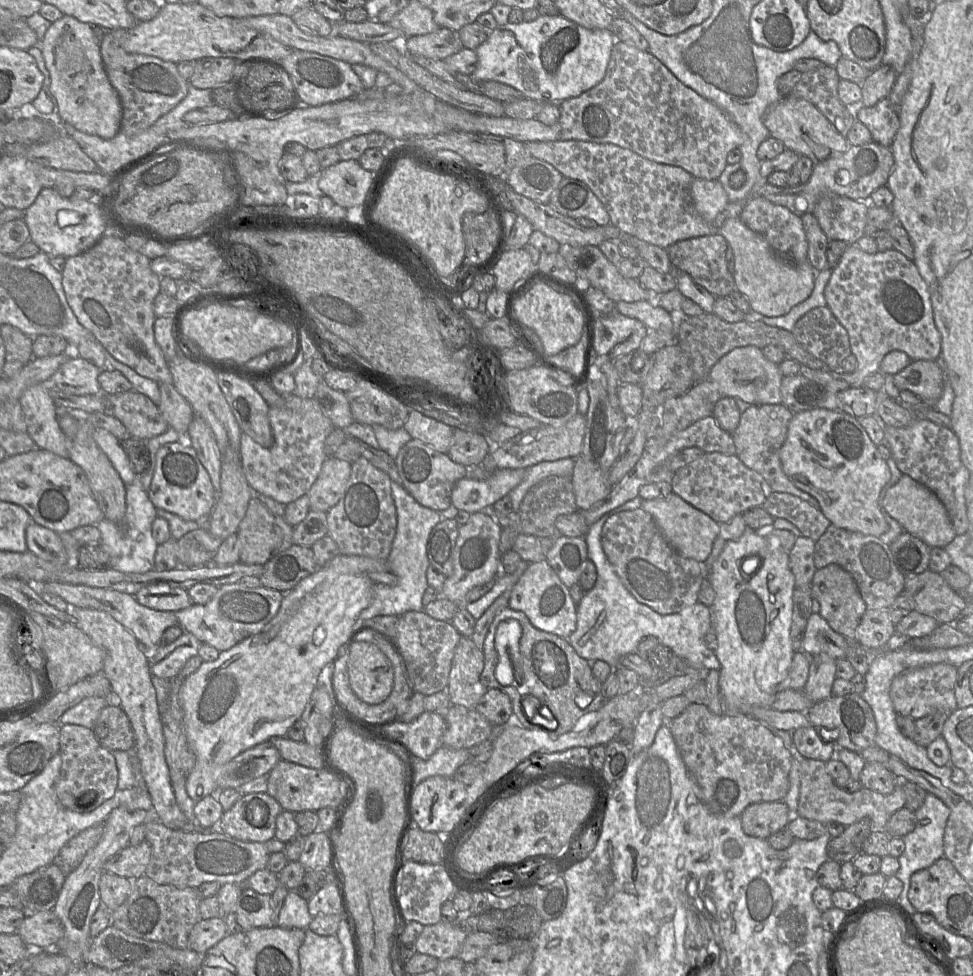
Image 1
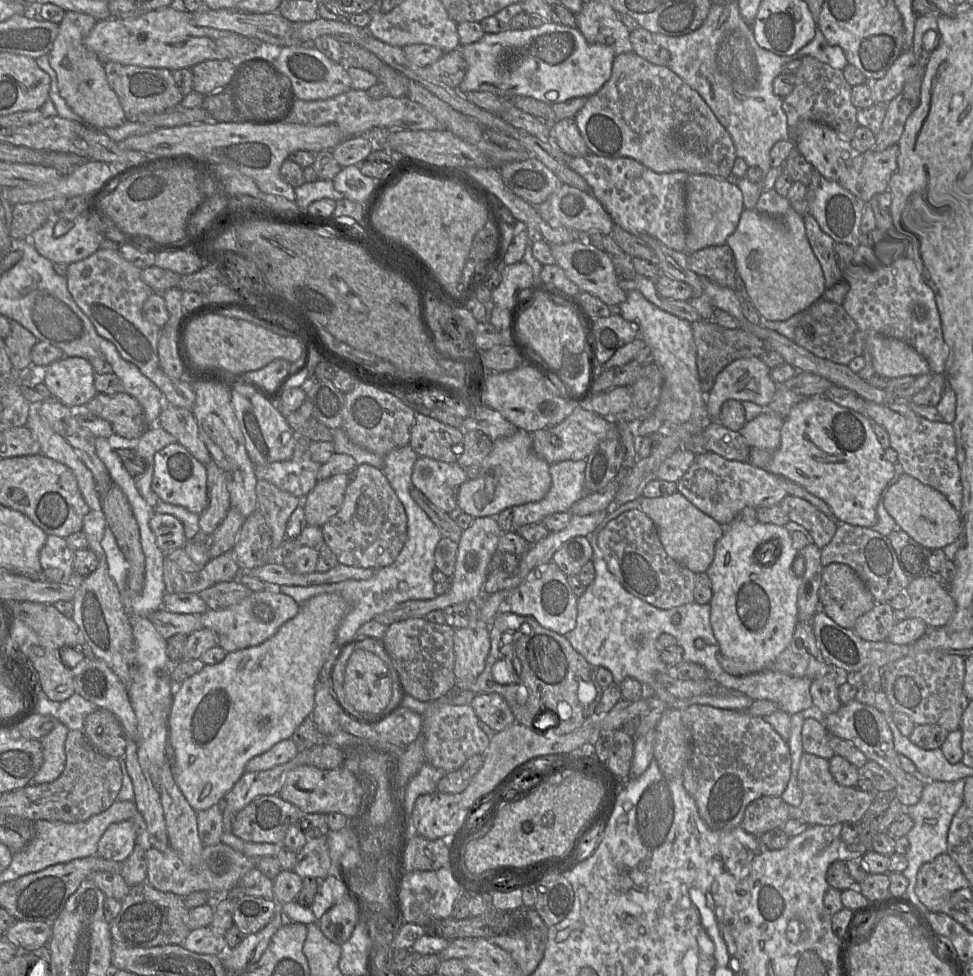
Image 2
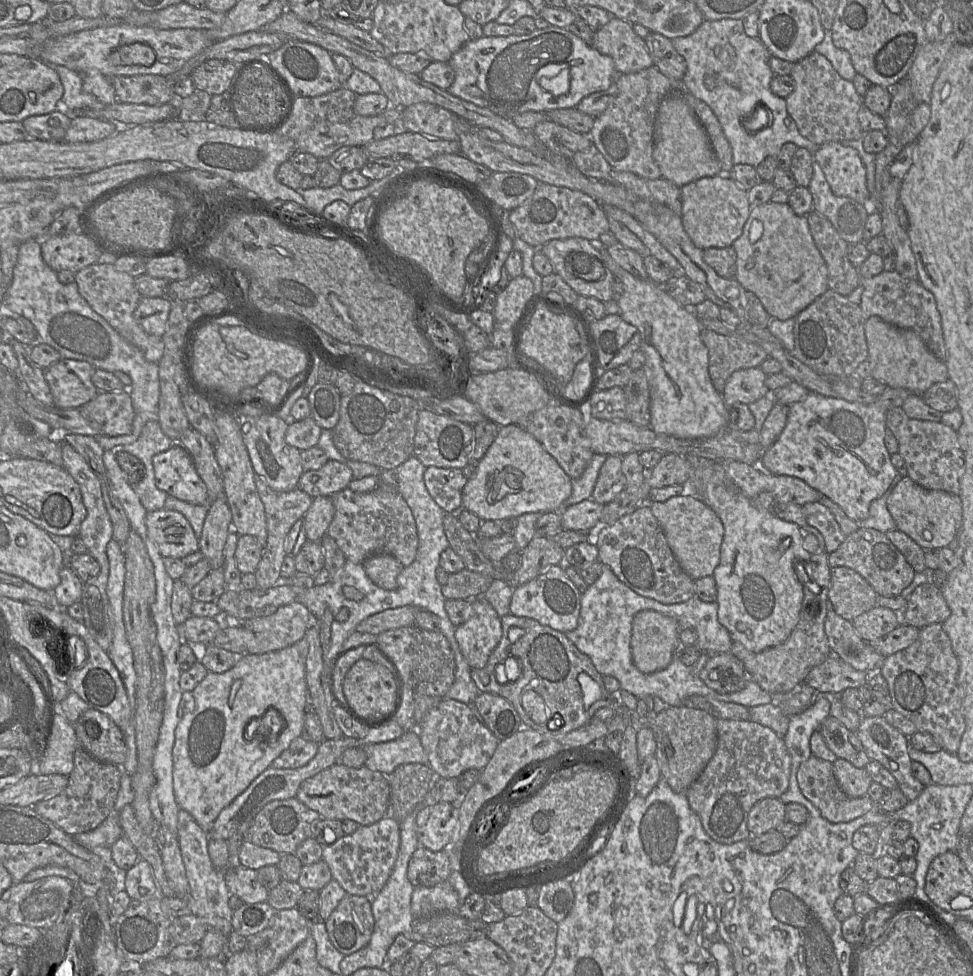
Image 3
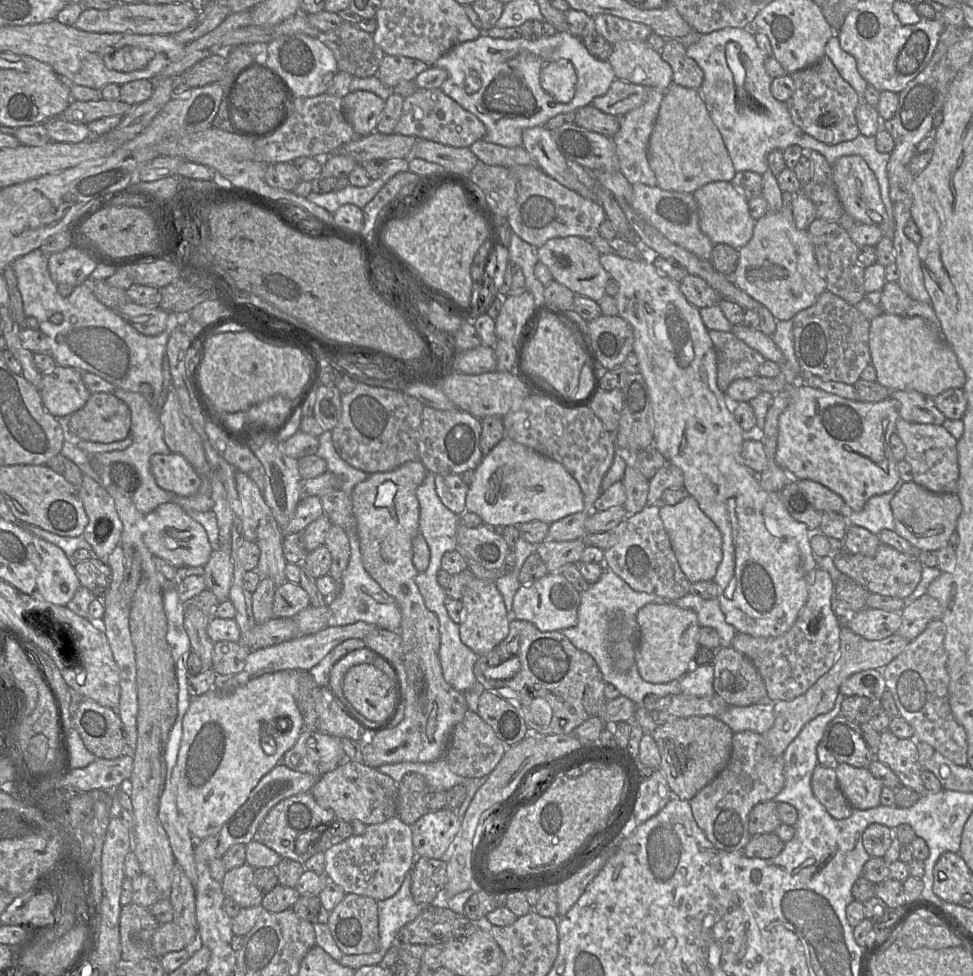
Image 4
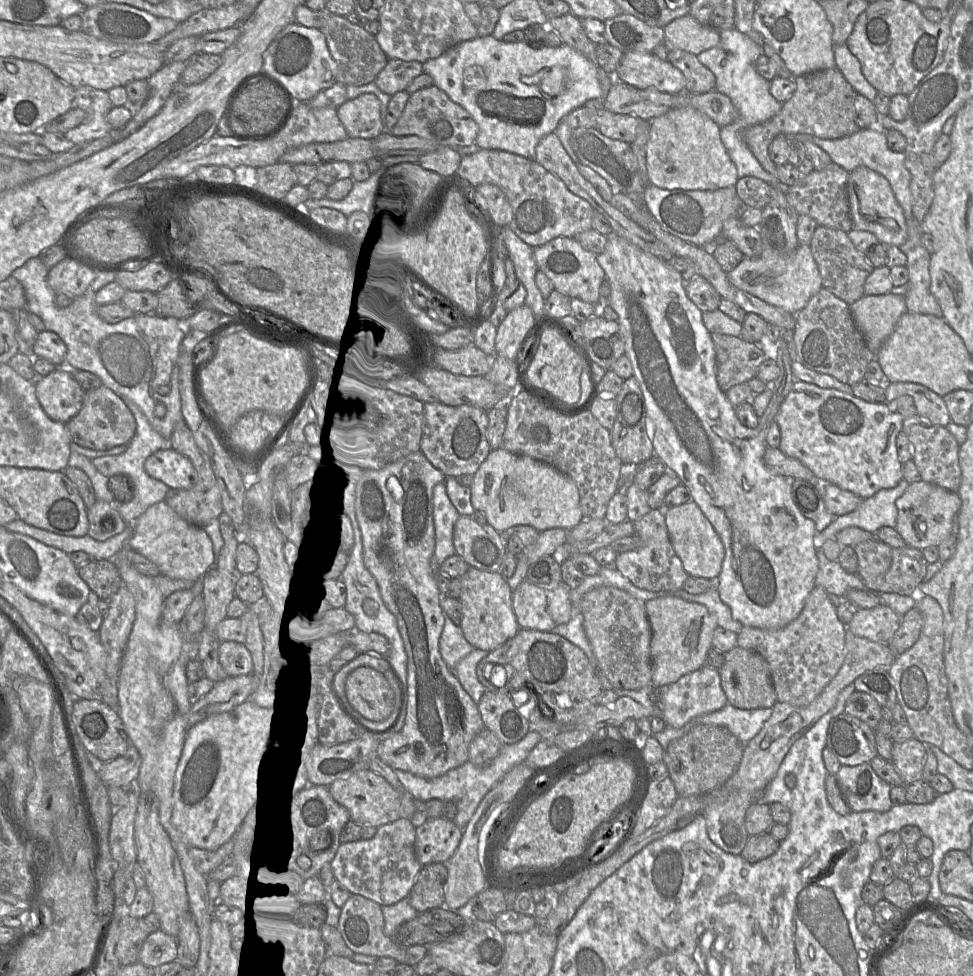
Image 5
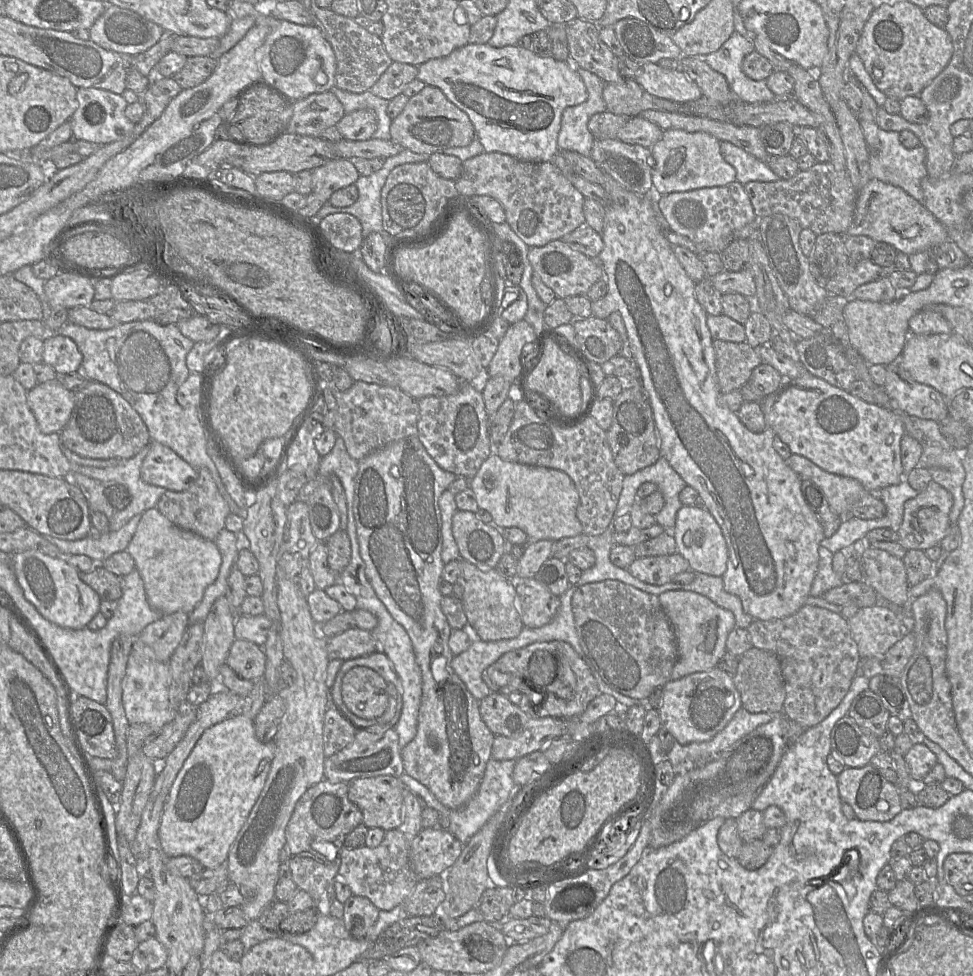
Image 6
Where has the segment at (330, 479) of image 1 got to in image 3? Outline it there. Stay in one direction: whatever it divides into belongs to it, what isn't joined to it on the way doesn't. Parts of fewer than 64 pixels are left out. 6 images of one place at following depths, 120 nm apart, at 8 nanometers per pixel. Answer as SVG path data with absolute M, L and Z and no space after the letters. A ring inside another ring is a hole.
M314 497L303 517L304 528L309 541L321 541L335 514L331 497Z

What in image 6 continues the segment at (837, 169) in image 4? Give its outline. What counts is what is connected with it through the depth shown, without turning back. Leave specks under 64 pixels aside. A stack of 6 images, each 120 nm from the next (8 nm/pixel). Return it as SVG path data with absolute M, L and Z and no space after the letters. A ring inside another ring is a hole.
M872 178L858 191L854 220L846 235L868 236L876 243L890 244L906 255L928 251L933 246L950 241L947 228L924 204L915 200L901 188L876 178Z

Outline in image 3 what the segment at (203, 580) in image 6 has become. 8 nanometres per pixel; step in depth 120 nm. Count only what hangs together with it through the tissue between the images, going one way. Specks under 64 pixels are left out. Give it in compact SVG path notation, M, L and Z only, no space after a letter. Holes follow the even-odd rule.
M163 508L148 512L145 521L148 538L154 542L163 558L182 559L199 550L199 539L188 520L181 513Z

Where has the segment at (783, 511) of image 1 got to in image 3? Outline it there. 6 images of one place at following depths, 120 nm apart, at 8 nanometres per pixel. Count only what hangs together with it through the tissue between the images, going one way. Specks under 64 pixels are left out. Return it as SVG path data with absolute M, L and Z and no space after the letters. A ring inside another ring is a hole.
M820 502L802 506L807 524L819 530L825 542L825 552L832 553L839 548L846 536L831 511Z

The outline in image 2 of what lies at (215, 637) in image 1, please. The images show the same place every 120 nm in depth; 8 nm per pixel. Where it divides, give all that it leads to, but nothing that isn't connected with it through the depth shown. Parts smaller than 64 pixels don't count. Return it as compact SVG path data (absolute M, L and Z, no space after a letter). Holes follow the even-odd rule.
M266 587L252 592L235 605L223 610L208 609L199 615L203 628L213 630L218 636L218 646L227 653L257 646L272 637L288 620L300 610L299 604L290 596Z

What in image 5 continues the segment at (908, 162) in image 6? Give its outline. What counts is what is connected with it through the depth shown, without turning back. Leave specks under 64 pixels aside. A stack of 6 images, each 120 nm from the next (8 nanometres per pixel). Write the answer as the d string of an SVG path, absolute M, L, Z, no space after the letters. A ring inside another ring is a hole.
M859 129L850 136L839 139L822 139L810 134L786 135L789 139L796 139L802 143L811 141L825 152L827 152L833 163L839 165L844 170L851 172L859 166L865 166L887 179L892 191L903 209L906 220L912 218L912 195L910 191L911 174L905 166L905 154L903 152L893 152L887 146L887 138L884 130Z

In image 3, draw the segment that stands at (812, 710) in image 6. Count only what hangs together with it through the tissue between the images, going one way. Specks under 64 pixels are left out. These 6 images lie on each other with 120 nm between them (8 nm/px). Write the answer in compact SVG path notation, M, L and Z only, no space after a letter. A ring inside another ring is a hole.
M828 553L812 554L805 568L810 580L802 583L804 599L799 620L789 638L782 644L754 653L741 643L733 641L730 652L744 665L749 678L754 680L764 691L774 697L791 692L803 683L809 672L820 665L831 654L824 623L828 613L827 600L831 587L831 567L828 564Z

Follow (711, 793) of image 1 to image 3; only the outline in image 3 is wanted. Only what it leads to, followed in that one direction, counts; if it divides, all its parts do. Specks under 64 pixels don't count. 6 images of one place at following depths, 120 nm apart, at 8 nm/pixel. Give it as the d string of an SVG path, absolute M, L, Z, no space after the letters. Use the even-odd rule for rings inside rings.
M717 719L717 747L714 755L686 792L689 805L700 817L705 832L716 842L732 844L749 840L748 814L751 808L767 797L779 798L789 786L791 757L783 738L772 729L750 720Z

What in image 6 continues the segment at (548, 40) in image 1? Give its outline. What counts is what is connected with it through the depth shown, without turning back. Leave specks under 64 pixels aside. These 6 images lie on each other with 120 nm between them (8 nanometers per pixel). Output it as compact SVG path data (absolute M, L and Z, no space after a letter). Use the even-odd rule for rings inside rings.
M467 43L448 56L419 65L417 79L441 89L468 115L485 152L500 152L525 162L552 162L554 155L560 151L557 139L563 111L588 98L586 86L570 61L558 61L552 56L541 57L517 45L496 48L489 43Z

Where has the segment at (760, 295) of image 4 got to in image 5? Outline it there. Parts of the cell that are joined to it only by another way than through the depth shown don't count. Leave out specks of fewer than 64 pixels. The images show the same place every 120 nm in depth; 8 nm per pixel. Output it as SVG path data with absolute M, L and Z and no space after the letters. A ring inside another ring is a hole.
M799 245L792 253L781 253L764 246L759 257L744 257L740 264L727 273L729 281L762 301L791 314L797 314L816 295L822 286L822 278L808 245Z

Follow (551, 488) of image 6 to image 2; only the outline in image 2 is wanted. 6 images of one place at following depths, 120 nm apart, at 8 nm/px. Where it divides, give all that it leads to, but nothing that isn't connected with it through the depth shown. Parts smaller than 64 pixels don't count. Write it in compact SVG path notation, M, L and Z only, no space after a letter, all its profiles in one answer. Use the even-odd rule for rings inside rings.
M518 429L512 436L493 441L492 450L481 463L480 476L459 486L457 506L473 518L496 517L506 508L540 501L551 487L549 467L549 463L534 453L531 433Z

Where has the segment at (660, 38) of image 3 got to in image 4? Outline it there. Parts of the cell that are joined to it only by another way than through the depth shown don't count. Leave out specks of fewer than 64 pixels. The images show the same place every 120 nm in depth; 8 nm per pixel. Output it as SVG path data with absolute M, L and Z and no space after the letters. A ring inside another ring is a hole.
M666 39L660 56L672 68L673 84L699 90L704 73L697 63L687 56L686 47L680 40Z

